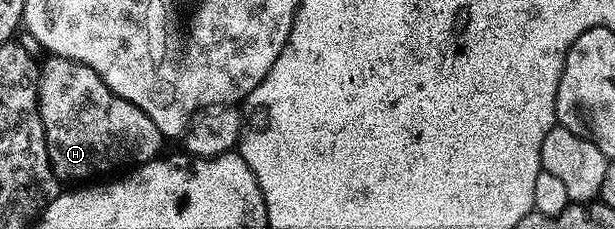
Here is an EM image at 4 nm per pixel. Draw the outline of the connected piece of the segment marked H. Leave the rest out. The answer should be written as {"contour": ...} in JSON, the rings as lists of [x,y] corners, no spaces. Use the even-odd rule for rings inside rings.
{"contour":[[[47,57],[47,60],[42,60],[39,72],[39,116],[45,129],[51,168],[60,181],[91,181],[106,176],[103,175],[106,171],[115,171],[118,167],[130,168],[132,165],[149,163],[152,159],[160,158],[162,151],[159,150],[165,143],[161,129],[149,121],[146,113],[137,109],[137,105],[125,101],[125,97],[117,97],[117,93],[113,93],[113,89],[109,89],[109,85],[105,85],[105,81],[101,81],[93,69],[89,69],[89,65],[72,59]]]}

